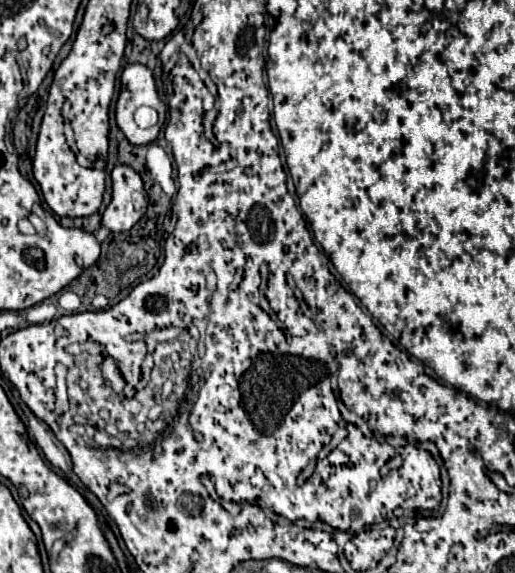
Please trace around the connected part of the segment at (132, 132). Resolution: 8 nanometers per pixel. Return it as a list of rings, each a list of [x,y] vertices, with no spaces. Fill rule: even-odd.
[[[130,63],[122,71],[122,87],[116,105],[116,123],[126,139],[134,145],[150,145],[166,120],[167,105],[158,97],[154,75],[146,65]],[[142,105],[150,105],[158,111],[158,123],[150,129],[138,129],[134,123],[134,111]]]

